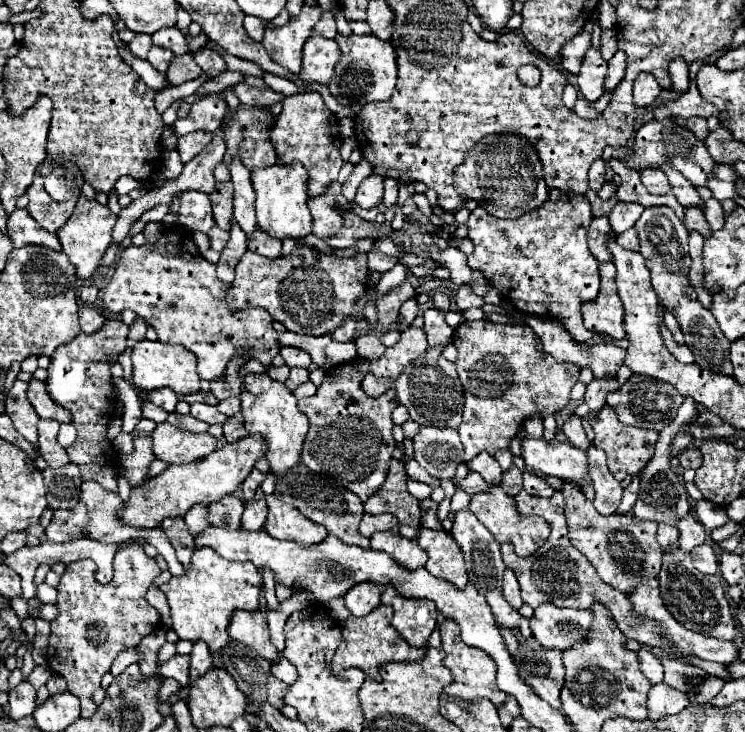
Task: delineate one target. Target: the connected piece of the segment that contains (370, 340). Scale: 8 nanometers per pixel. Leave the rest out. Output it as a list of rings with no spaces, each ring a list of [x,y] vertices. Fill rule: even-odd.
[[[362,334],[356,340],[356,350],[358,350],[358,358],[360,360],[378,360],[384,354],[384,346],[380,344],[376,334]]]

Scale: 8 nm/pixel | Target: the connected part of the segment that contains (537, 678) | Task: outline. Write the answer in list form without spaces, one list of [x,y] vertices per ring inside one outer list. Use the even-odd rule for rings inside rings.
[[[524,638],[520,642],[520,650],[512,654],[512,660],[518,666],[520,678],[542,698],[546,700],[552,708],[560,708],[560,690],[564,684],[564,666],[560,662],[562,652],[560,650],[548,650],[536,642],[536,638]]]

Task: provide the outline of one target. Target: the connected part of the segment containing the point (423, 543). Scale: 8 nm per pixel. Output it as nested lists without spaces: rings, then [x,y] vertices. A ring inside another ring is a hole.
[[[422,528],[418,536],[418,544],[422,550],[428,552],[426,570],[432,576],[454,582],[456,588],[464,588],[468,584],[462,552],[448,532]]]

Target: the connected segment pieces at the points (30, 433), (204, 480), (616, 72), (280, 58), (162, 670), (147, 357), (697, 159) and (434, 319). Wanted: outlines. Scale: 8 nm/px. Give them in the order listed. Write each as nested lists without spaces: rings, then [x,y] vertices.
[[[14,382],[14,386],[8,390],[6,398],[6,414],[12,418],[14,428],[36,446],[36,424],[38,416],[32,408],[32,404],[26,398],[28,384],[26,382]]]
[[[250,434],[246,438],[240,438],[238,442],[224,444],[198,464],[168,466],[160,476],[148,478],[148,482],[144,482],[142,486],[132,488],[130,500],[124,502],[122,510],[118,510],[118,518],[122,524],[132,528],[156,528],[162,526],[164,518],[184,516],[194,504],[208,506],[212,502],[218,502],[222,496],[232,494],[248,478],[248,474],[254,470],[256,460],[264,456],[266,450],[268,442],[260,434]]]
[[[618,50],[614,54],[614,58],[608,62],[608,74],[604,80],[604,90],[612,92],[622,78],[624,78],[624,54],[620,54],[620,50]]]
[[[304,6],[296,20],[290,20],[282,28],[266,28],[262,46],[270,54],[270,58],[284,66],[292,74],[300,74],[302,68],[302,46],[310,38],[312,28],[322,16],[320,6]]]
[[[174,654],[168,662],[162,662],[158,668],[158,674],[162,678],[174,678],[176,682],[180,682],[182,686],[188,686],[190,678],[188,678],[188,668],[190,668],[190,658],[188,656],[180,656]]]
[[[142,340],[134,344],[132,348],[132,384],[138,390],[156,390],[156,388],[170,388],[176,394],[192,394],[200,390],[200,378],[196,374],[196,358],[192,352],[184,350],[182,346],[174,344],[162,344],[162,342],[150,342]]]
[[[664,118],[664,120],[652,120],[648,124],[642,124],[634,136],[634,146],[626,154],[626,164],[630,168],[638,166],[660,166],[660,164],[672,164],[678,172],[684,174],[692,184],[706,186],[708,182],[708,170],[716,166],[712,162],[712,156],[708,154],[706,146],[702,140],[698,140],[692,132],[686,128],[678,126],[674,118]]]
[[[430,308],[424,312],[424,330],[426,330],[426,336],[428,336],[428,344],[430,346],[448,346],[452,340],[452,328],[446,324],[444,320],[444,312],[442,310],[436,310],[436,308]]]

